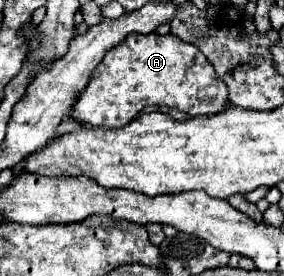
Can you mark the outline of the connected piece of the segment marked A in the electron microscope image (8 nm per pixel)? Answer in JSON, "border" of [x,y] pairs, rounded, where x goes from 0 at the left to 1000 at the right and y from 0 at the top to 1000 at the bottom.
{"border":[[[454,127],[426,163],[391,178],[349,243],[320,264],[306,315],[285,330],[271,373],[257,380],[250,424],[299,460],[433,460],[461,446],[504,395],[518,388],[623,388],[630,402],[687,424],[687,417],[757,417],[792,395],[806,373],[799,308],[757,272],[757,250],[729,221],[729,207],[673,156],[637,149],[616,127]]]}

